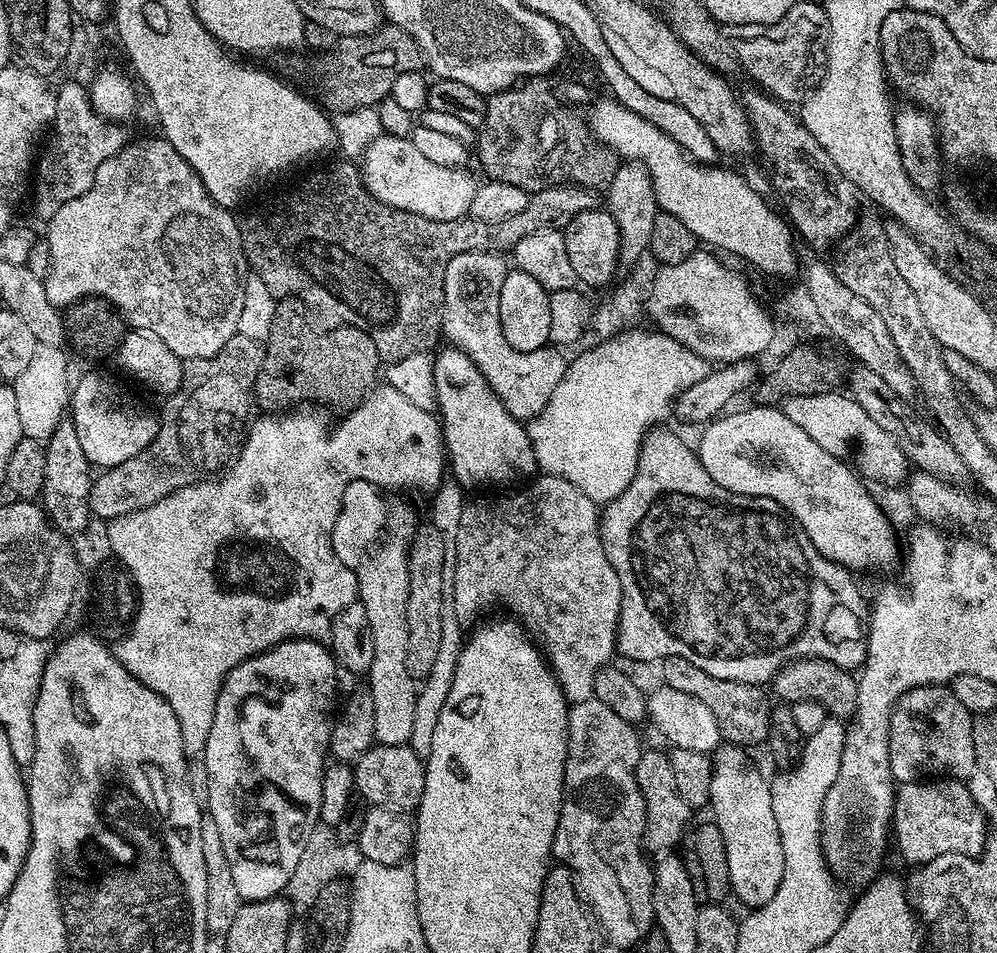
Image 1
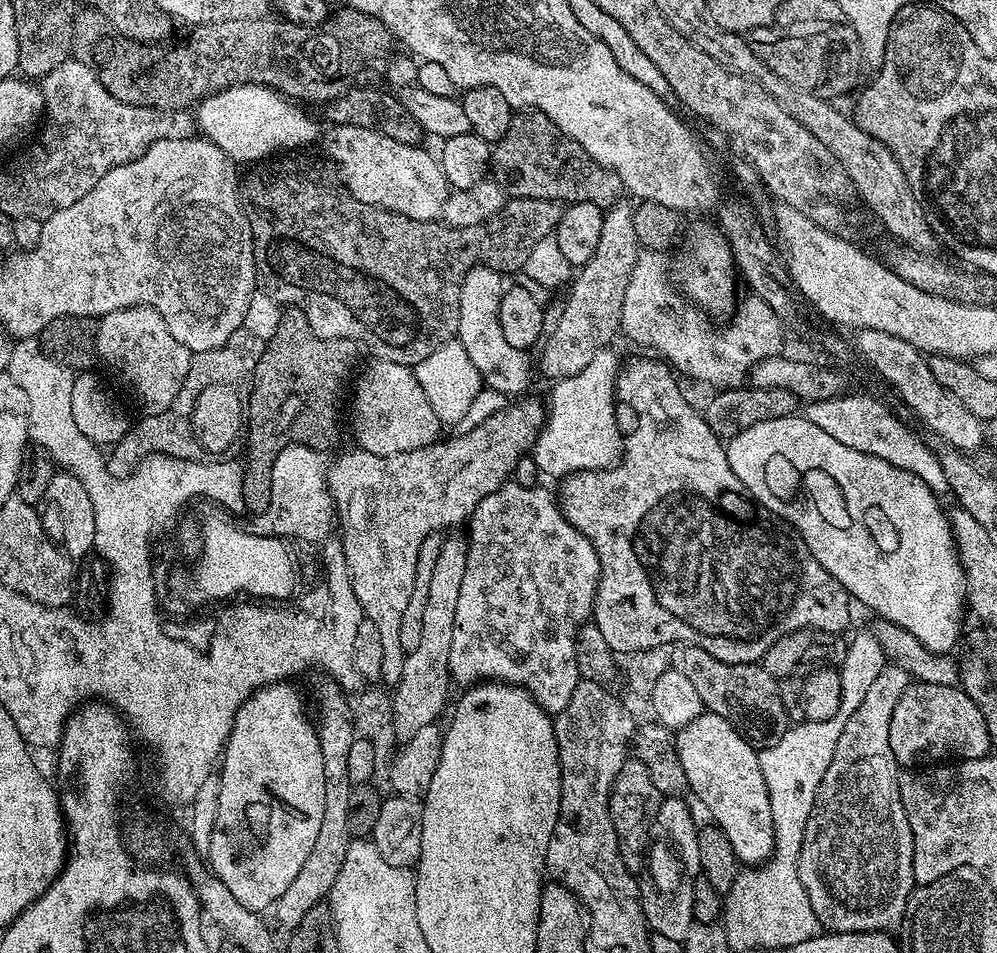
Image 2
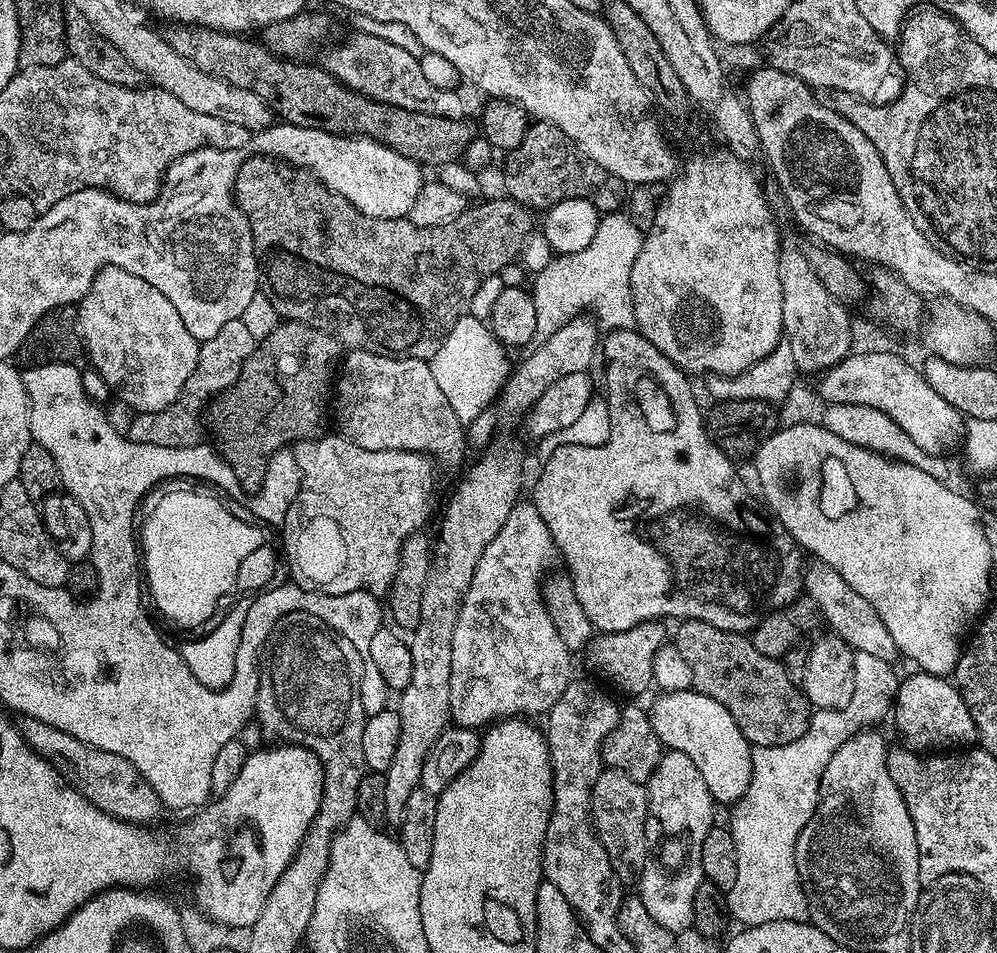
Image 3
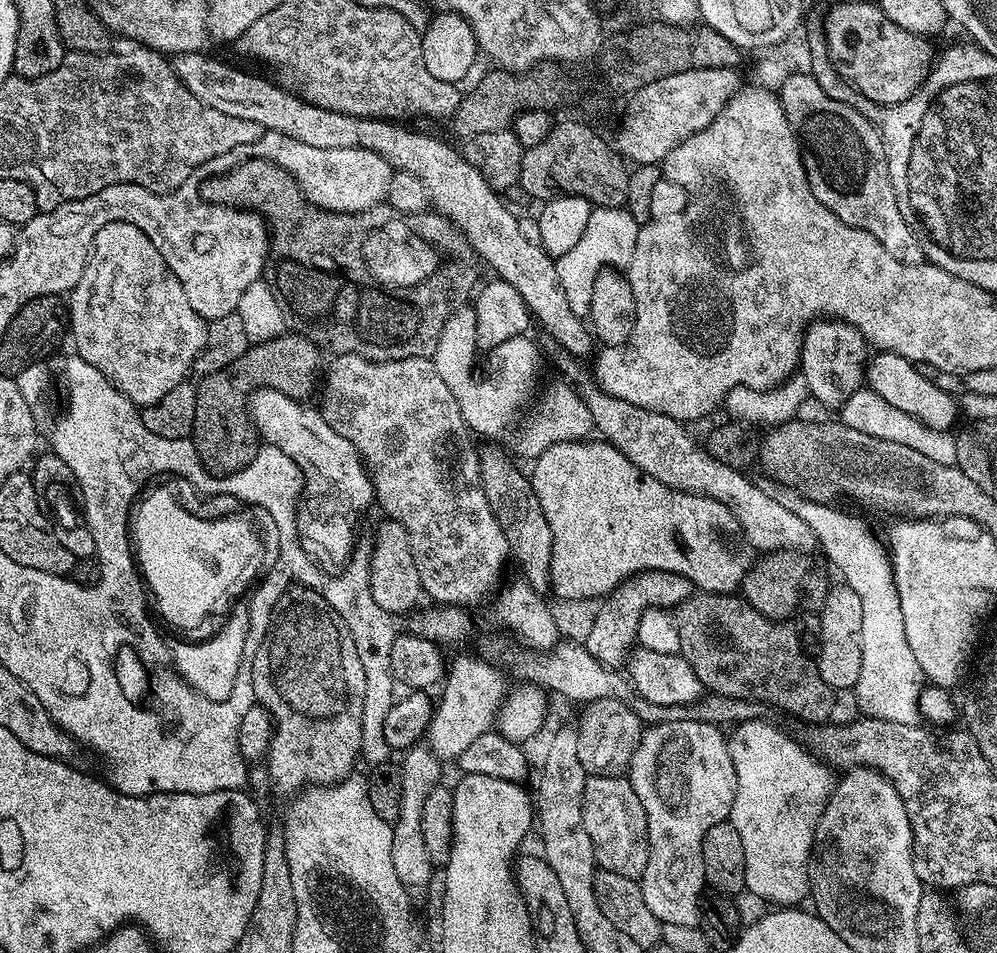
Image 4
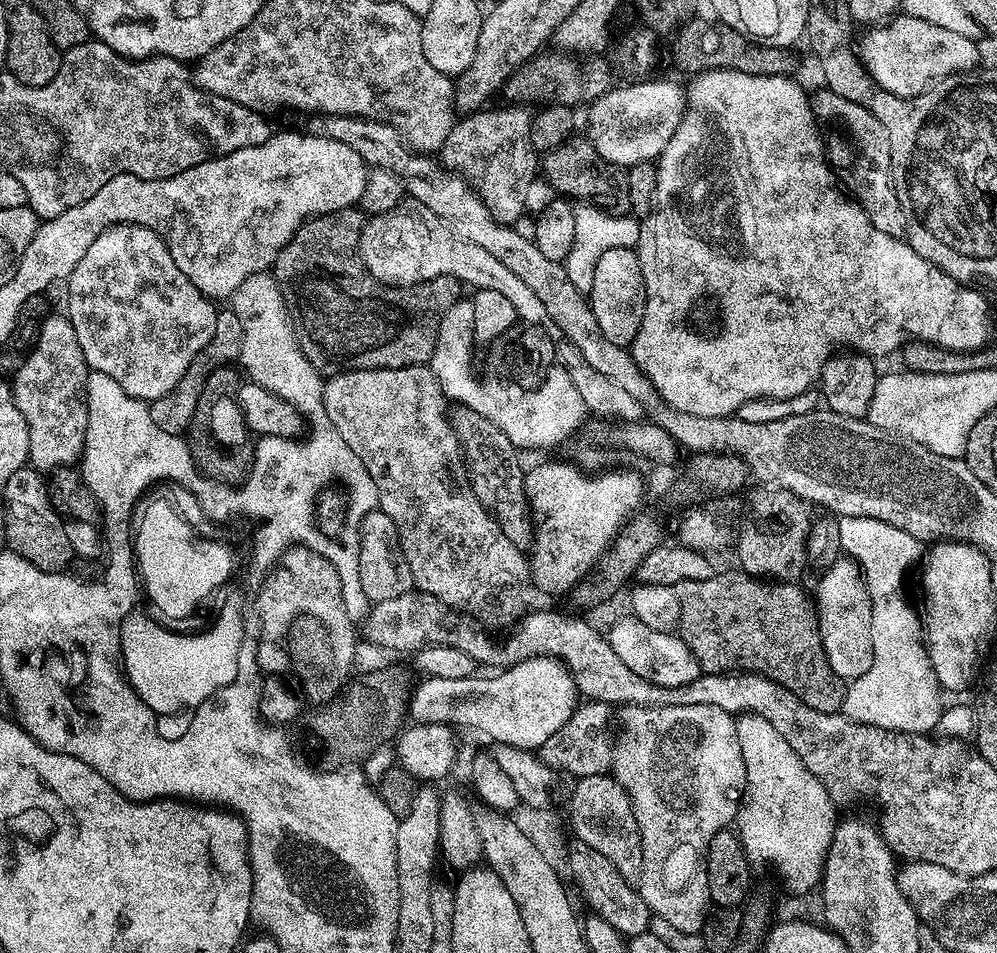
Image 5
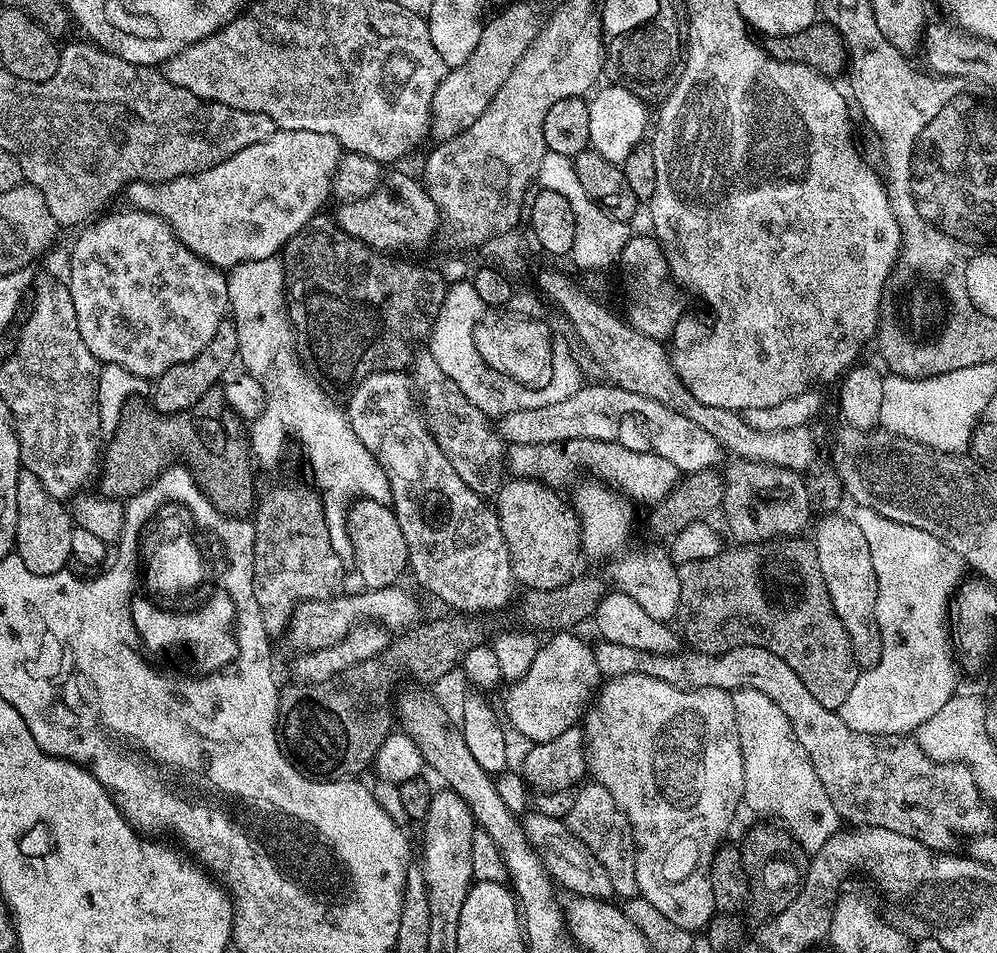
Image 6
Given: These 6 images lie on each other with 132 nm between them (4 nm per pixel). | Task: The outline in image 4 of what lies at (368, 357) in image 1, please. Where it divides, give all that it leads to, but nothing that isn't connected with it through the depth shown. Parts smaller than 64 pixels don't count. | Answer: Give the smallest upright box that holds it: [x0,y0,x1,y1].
[190,334,316,476]

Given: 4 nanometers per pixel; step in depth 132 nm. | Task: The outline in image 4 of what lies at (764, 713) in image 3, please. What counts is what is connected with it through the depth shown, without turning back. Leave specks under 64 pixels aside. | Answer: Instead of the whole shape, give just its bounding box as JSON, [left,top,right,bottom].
[674,591,833,726]

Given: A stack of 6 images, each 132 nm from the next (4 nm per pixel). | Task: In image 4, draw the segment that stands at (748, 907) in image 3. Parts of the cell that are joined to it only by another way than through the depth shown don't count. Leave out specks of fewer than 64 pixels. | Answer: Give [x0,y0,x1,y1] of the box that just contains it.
[727,718,834,906]

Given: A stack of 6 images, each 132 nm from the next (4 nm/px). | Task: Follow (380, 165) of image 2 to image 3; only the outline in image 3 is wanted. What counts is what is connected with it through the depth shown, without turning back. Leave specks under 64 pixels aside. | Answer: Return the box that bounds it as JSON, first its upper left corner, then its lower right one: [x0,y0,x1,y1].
[250,122,426,219]

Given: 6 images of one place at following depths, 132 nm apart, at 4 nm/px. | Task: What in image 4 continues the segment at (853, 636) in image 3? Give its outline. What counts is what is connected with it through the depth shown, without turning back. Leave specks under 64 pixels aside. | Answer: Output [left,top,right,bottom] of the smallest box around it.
[582,386,817,554]

